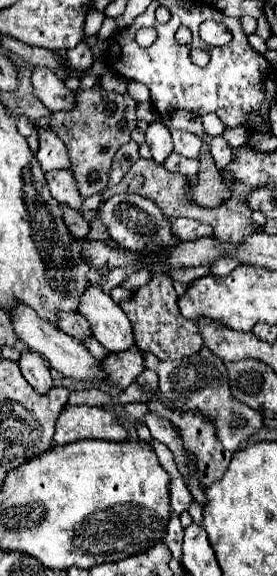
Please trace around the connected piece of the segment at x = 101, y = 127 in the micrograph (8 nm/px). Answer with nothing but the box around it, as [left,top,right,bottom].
[50,89,136,197]

